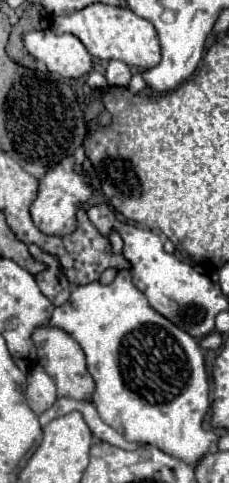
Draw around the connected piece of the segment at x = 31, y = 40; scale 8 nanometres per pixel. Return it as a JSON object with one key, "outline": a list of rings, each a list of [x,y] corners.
{"outline":[[[28,31],[22,35],[26,51],[44,61],[50,73],[58,73],[68,79],[84,77],[92,71],[92,57],[82,41],[72,33],[56,35],[46,31]]]}

